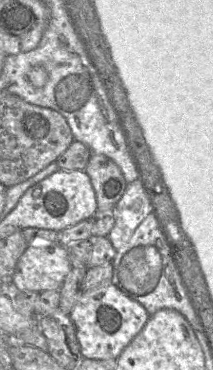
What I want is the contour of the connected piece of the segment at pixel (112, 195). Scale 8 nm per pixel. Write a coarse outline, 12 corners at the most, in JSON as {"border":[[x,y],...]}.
{"border":[[92,154],[85,171],[97,210],[113,209],[127,187],[109,157]]}

